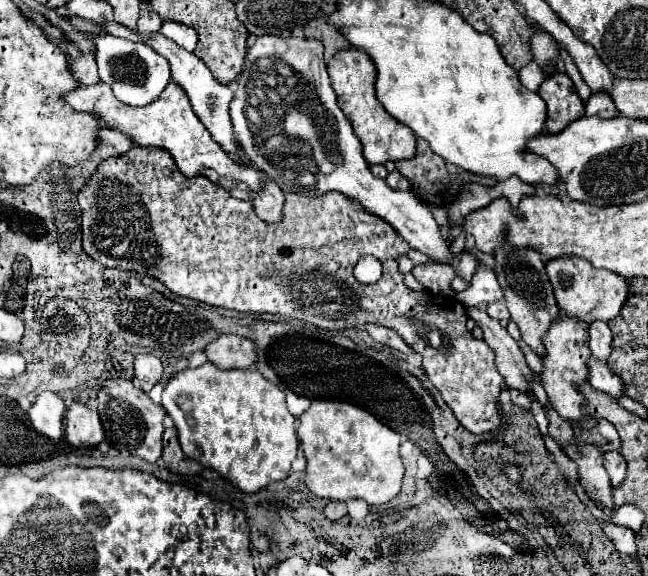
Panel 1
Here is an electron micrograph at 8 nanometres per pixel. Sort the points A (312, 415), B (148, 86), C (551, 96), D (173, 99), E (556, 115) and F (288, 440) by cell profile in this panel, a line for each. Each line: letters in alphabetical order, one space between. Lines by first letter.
A
B
C E
D
F

